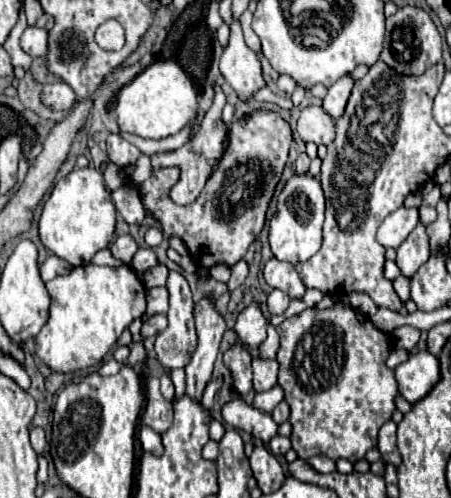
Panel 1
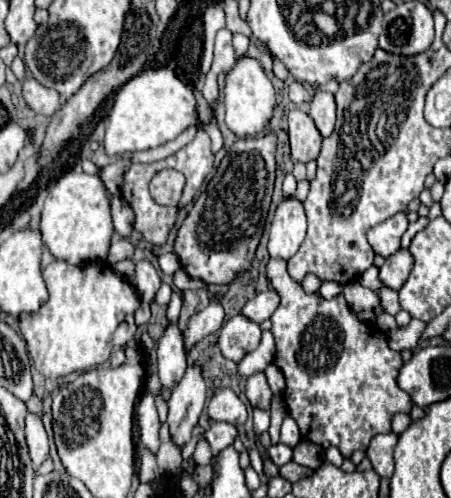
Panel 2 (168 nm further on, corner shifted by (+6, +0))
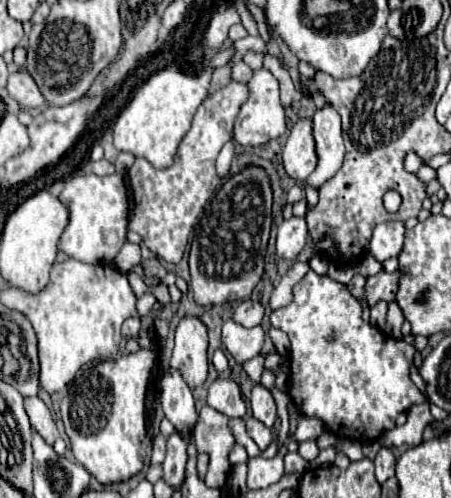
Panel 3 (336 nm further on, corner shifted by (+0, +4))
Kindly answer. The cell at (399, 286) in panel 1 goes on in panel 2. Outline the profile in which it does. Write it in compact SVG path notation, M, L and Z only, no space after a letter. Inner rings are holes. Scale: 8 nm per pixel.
M382 288L380 290L380 304L388 314L396 314L400 310L400 302L398 302L398 290L392 288Z

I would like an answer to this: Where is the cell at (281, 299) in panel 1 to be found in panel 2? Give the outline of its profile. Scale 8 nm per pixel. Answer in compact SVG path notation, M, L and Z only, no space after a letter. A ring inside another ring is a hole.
M268 290L268 292L262 292L262 294L256 294L244 308L242 308L242 314L246 318L250 318L252 322L260 324L264 320L268 320L274 310L278 308L280 304L280 296L276 290Z

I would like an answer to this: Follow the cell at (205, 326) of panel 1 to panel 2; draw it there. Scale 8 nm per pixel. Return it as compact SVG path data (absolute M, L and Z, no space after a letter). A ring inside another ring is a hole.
M194 362L186 368L182 380L172 388L168 398L168 424L174 442L186 444L190 440L192 428L200 418L206 402L206 382L202 376L202 366Z

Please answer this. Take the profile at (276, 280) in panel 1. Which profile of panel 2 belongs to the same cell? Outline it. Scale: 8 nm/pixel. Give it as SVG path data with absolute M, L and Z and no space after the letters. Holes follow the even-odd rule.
M270 260L266 266L266 278L270 286L280 294L280 306L272 314L272 334L276 338L274 364L282 370L286 378L284 402L288 414L296 420L304 440L310 440L324 450L336 446L344 458L350 458L354 450L366 450L372 436L380 432L390 432L390 420L394 414L408 414L412 408L410 396L398 388L396 376L402 366L400 352L388 348L386 334L370 324L364 324L350 312L342 294L332 300L324 300L318 294L308 296L298 282L294 282L286 272L284 260Z

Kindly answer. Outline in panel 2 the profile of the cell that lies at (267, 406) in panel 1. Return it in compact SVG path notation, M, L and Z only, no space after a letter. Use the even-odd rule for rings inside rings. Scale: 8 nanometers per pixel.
M254 408L254 430L256 434L268 430L268 424L270 424L270 410L264 410L264 408Z

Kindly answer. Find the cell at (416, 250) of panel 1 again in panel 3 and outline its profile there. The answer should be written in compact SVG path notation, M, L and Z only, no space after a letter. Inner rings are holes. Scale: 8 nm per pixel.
M378 272L374 276L368 276L368 282L364 286L362 304L368 308L372 308L380 300L390 304L390 300L394 300L398 292L398 278L400 278L398 272L392 272L392 274Z

